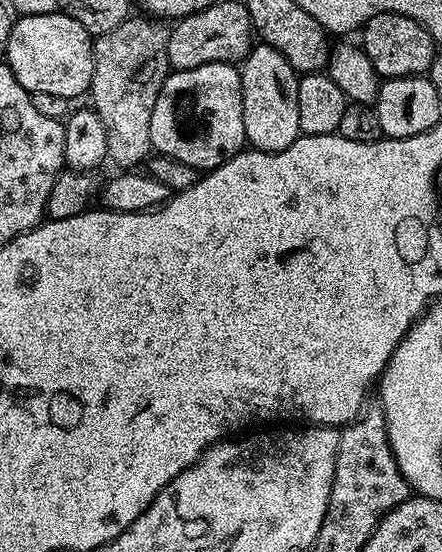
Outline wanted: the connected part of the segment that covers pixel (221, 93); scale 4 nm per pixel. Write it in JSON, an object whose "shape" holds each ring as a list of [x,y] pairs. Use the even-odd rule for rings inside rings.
{"shape":[[[234,63],[172,70],[157,93],[157,105],[153,105],[153,121],[149,121],[152,148],[160,156],[193,166],[200,173],[212,171],[244,150],[247,138],[239,73]]]}

